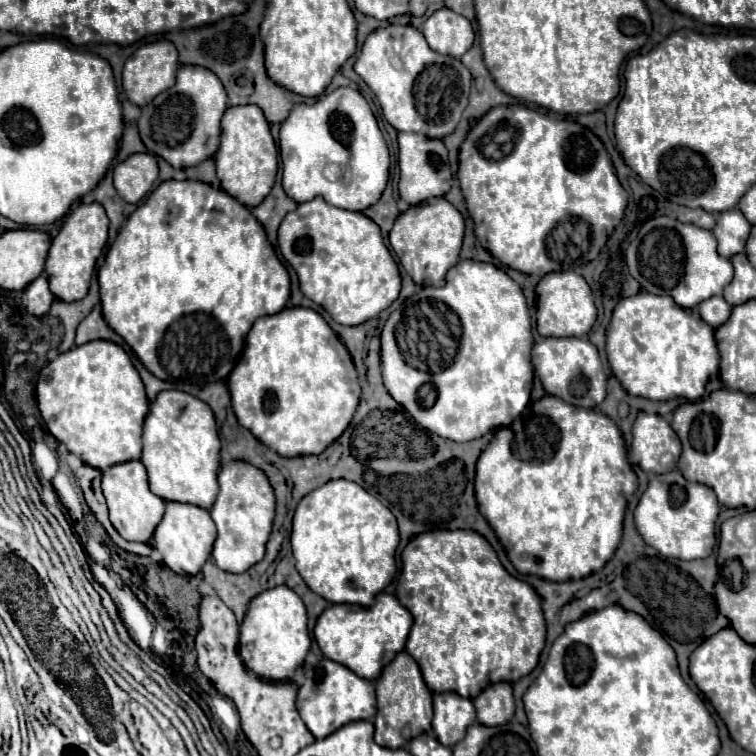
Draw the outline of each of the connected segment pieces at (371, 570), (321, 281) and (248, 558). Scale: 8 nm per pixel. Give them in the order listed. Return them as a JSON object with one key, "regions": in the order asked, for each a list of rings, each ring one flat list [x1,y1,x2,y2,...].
{"regions":[[[347,479,327,481,323,487,317,487,309,495,305,495,295,509,291,533,295,567,303,581,309,585,309,589,331,603,371,605,373,597,389,585,393,573,397,571,395,565,397,543,399,531,393,513,374,494,365,491,361,485,353,481]],[[323,197,301,203,293,213,285,215,285,221,279,227,279,251,283,259,295,269,305,297,321,305,333,317,333,321,341,325,359,325,367,319,377,317,397,299,401,291,397,263,385,247,379,227,363,213,333,207]],[[241,459,225,463,219,469,219,495,209,513,219,531,211,551,219,569,227,573,243,573,263,559,265,543,275,519,275,491,261,469]]]}

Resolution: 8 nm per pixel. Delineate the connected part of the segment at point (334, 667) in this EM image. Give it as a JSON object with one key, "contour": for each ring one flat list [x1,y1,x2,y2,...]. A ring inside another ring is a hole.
{"contour":[[321,659,313,667,305,665,303,673,305,683,297,693,297,711,315,739,325,739,345,723,375,717,375,685,369,679,361,679,351,669,345,669,345,665,329,659]]}

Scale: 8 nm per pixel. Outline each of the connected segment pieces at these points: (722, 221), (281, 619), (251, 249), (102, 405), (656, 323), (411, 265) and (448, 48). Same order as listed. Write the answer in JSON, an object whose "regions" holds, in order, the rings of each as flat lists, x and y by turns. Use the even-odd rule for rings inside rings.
{"regions":[[[731,209,719,215,717,225,713,229,713,235,719,241,719,253,721,257,733,257,745,249,745,241,749,237,751,225,741,217,739,209]],[[273,587,257,595,247,609,239,633,239,655,249,671,271,681,289,681,311,647,307,611,297,593,289,587]],[[189,179,163,181,129,215,125,227,109,247,97,279,107,325,127,341,141,363,163,381,195,385,225,379,241,355,245,335,253,321,261,315,279,313,289,301,289,273,279,261,275,249,271,249,261,223,245,205,229,197,222,189],[171,205,177,205,177,215,171,213],[207,315,215,321,199,319]],[[97,339,55,357,39,373,37,405,49,433,87,465,107,469,141,457,141,429,149,401,121,345]],[[639,291,633,297,625,297,615,305,611,323,607,327,605,351,609,365,615,377,625,387,625,391,653,401,665,401,673,397,685,397,697,401,705,393,705,383,709,375,717,373,719,369,719,353,713,337,713,327,705,325,705,321,701,321,701,315,695,309,681,309,673,301,673,297,653,295,645,291]],[[431,197,429,201,409,207,405,213,397,217,389,233,389,241,401,265,417,285,441,287,445,283,445,273,459,259,463,231,465,231,463,215,445,197]],[[443,7,423,23,423,35,431,49,459,59,475,39,469,19]]]}

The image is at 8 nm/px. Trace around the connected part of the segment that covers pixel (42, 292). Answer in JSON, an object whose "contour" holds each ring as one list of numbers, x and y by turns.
{"contour":[[39,275,31,285,25,289,25,299,27,299,27,311,35,317,41,317,49,311,53,303,53,293,47,285,47,277]]}

